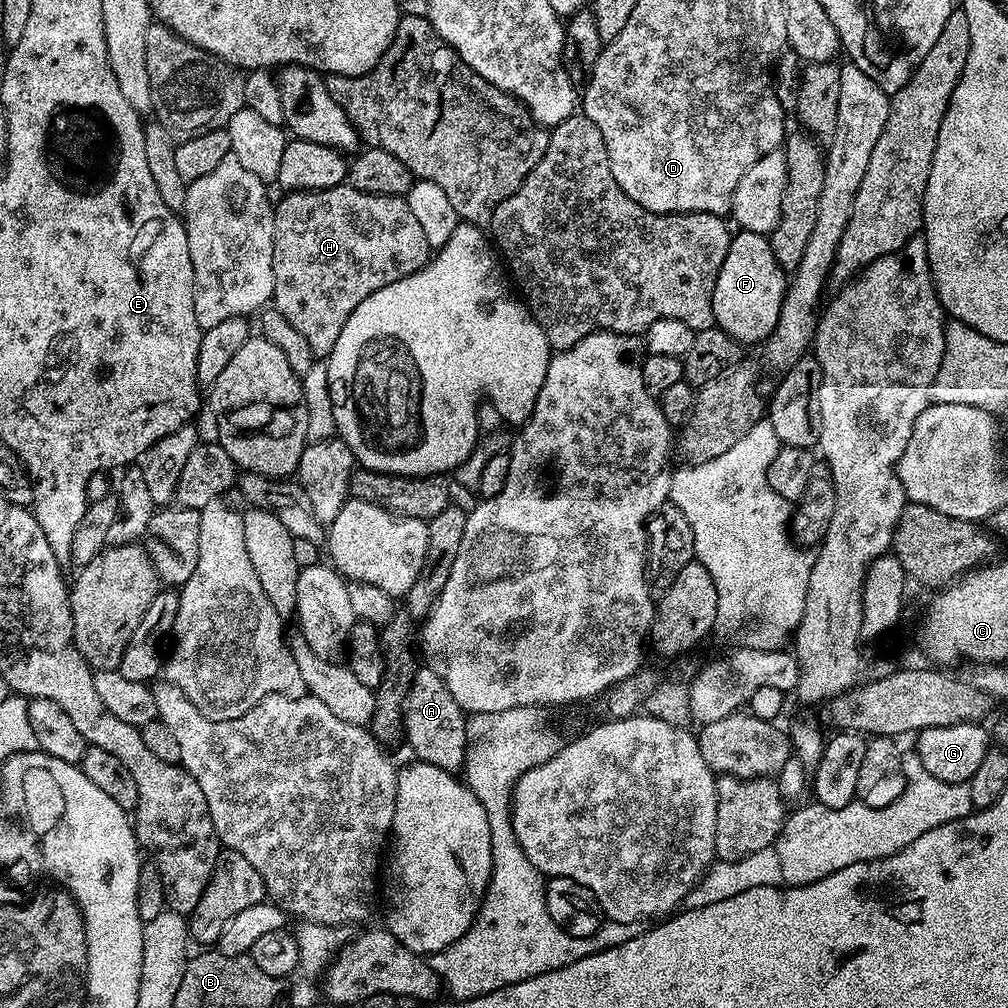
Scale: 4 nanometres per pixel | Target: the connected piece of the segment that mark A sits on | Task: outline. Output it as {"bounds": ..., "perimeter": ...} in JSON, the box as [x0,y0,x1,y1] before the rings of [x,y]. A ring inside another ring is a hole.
{"bounds":[404,666,470,774],"perimeter":[[[427,666],[417,667],[416,677],[410,686],[410,694],[404,703],[404,735],[406,744],[412,747],[417,761],[441,768],[453,774],[465,767],[470,751],[468,735],[469,717],[464,708],[454,702],[454,694],[446,690],[446,682]]]}

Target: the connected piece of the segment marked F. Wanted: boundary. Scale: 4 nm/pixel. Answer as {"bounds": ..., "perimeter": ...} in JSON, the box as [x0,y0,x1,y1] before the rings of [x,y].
{"bounds":[710,231,788,346],"perimeter":[[[737,231],[730,242],[730,250],[726,250],[726,262],[722,262],[722,270],[718,270],[718,278],[714,282],[710,309],[715,327],[722,329],[726,335],[741,346],[759,345],[767,341],[776,328],[780,311],[784,305],[784,293],[788,290],[788,280],[784,268],[774,258],[772,241],[768,236],[757,232]]]}

